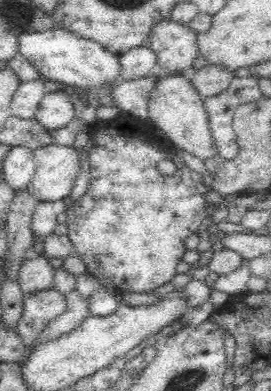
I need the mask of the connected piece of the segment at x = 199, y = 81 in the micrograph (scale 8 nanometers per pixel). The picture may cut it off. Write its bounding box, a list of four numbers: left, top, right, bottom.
[191,64,237,100]

